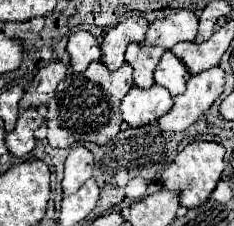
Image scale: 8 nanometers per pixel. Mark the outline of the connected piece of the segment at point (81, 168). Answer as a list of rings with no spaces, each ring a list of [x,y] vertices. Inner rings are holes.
[[[84,146],[72,148],[72,152],[66,158],[64,168],[64,180],[62,180],[62,192],[64,196],[74,194],[90,176],[94,168],[94,158]]]

